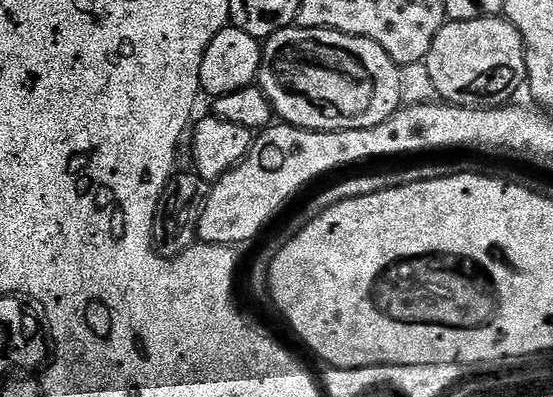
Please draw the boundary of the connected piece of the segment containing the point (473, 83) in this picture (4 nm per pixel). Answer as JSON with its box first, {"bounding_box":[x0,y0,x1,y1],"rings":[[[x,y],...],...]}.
{"bounding_box":[426,17,528,109],"rings":[[[503,17],[445,22],[438,37],[434,37],[434,45],[430,45],[426,62],[437,96],[445,104],[458,107],[483,109],[511,104],[528,77],[524,38]]]}

